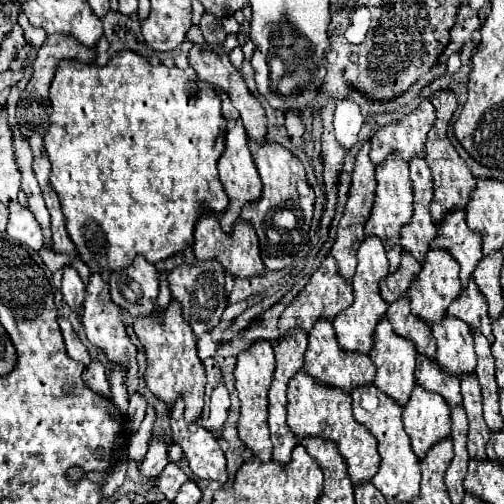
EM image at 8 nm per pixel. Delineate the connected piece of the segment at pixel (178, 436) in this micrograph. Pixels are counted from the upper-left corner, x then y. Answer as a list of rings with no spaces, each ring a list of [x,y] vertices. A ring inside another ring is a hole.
[[[176,399],[170,409],[170,427],[172,439],[184,449],[192,473],[200,479],[214,479],[218,483],[226,483],[226,459],[216,437],[196,423],[186,423],[182,411],[184,399]]]

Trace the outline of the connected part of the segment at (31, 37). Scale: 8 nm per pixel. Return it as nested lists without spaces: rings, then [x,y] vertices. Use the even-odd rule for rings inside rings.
[[[20,9],[20,15],[18,15],[18,23],[20,23],[20,27],[24,29],[26,39],[34,45],[34,49],[28,53],[28,59],[34,59],[34,57],[36,57],[36,49],[38,49],[38,47],[44,43],[44,39],[46,39],[46,31],[32,27],[32,25],[28,23],[28,19],[24,19],[24,11],[22,11],[22,9]]]

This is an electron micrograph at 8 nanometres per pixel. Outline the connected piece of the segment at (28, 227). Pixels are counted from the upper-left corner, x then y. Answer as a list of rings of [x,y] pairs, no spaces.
[[[18,201],[8,203],[6,233],[20,245],[26,245],[34,251],[40,251],[44,245],[44,235],[40,235],[40,223],[36,223],[32,211],[28,211],[28,207],[20,205]]]

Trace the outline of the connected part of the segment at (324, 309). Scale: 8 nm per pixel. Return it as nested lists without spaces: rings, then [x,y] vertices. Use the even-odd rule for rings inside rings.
[[[328,253],[322,261],[322,267],[310,277],[310,283],[296,295],[296,299],[284,309],[282,317],[280,317],[280,335],[284,335],[288,329],[304,329],[306,333],[312,329],[312,325],[326,317],[326,319],[334,319],[336,313],[340,313],[344,307],[348,307],[352,303],[352,281],[344,279],[336,267],[336,259]]]

